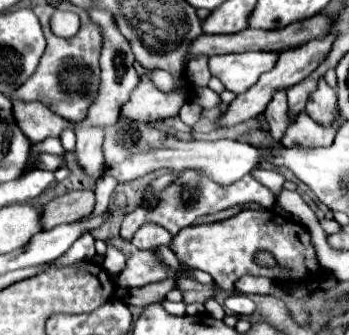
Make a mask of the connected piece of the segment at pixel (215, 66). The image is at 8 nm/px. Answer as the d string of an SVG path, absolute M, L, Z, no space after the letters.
M244 52L244 54L222 54L208 60L212 76L216 76L226 90L246 92L260 74L268 72L276 64L278 54L268 52Z

